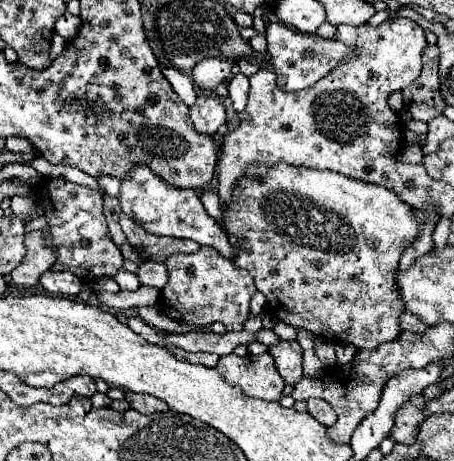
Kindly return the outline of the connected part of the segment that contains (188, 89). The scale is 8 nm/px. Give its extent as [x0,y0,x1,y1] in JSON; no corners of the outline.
[162,67,198,107]

